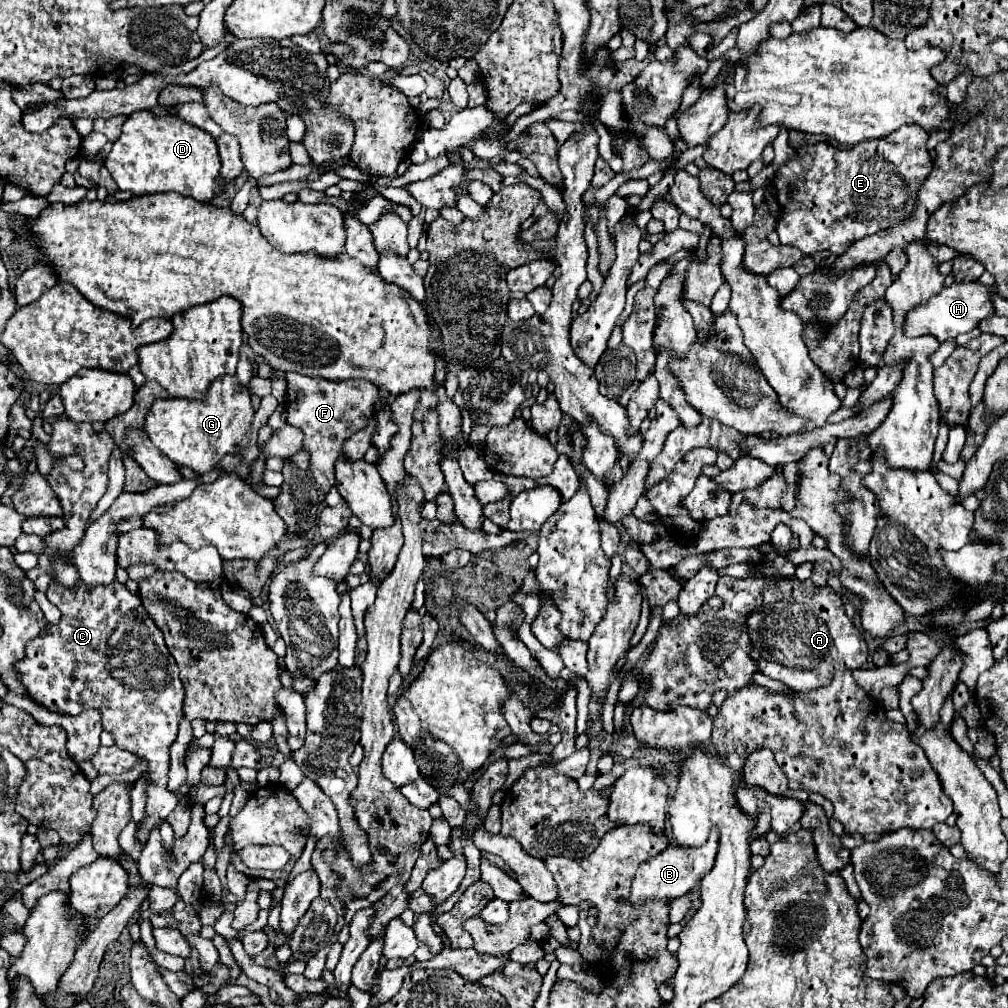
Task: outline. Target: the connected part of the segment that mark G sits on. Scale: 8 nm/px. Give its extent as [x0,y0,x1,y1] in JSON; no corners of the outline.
[145,376,253,474]

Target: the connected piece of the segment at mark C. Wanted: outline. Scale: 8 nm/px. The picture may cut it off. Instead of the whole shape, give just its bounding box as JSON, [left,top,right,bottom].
[17,582,185,844]

